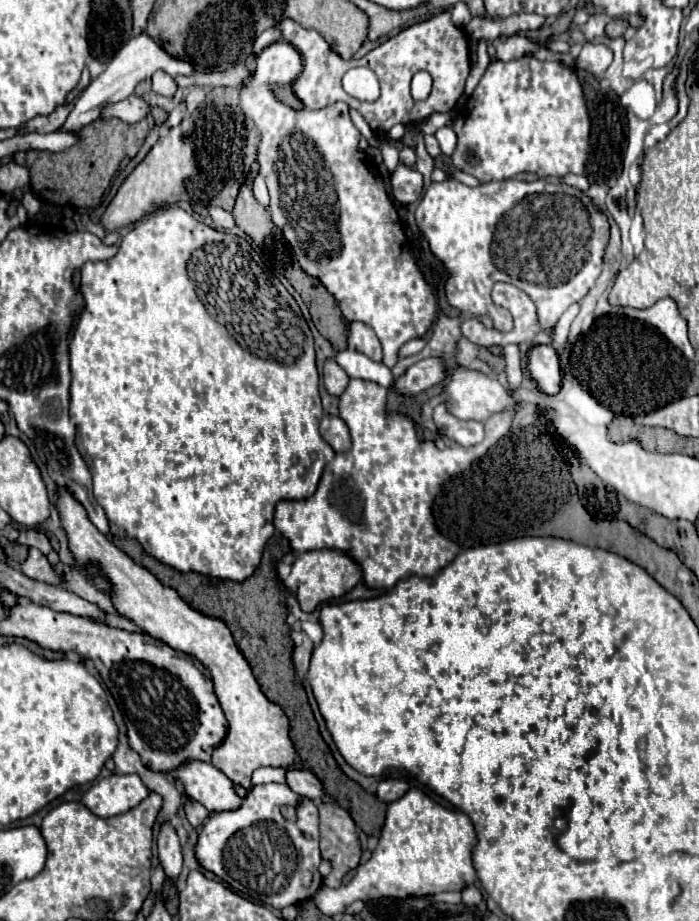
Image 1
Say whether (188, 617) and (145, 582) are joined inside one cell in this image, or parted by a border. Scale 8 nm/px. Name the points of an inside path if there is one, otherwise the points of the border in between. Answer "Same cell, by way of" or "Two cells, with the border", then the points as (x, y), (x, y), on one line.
Same cell, by way of (161, 604)

